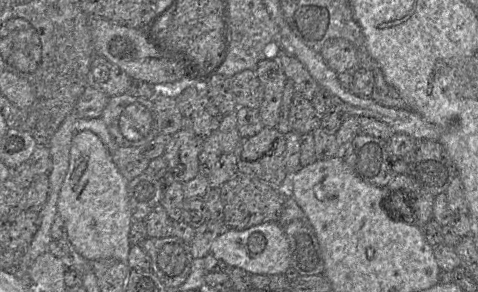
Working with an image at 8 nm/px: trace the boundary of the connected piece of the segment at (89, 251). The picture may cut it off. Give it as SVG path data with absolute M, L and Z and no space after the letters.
M91 131L76 132L69 167L57 202L57 215L66 226L67 240L88 261L115 259L127 263L133 222L128 204L129 181L120 173L100 138Z

